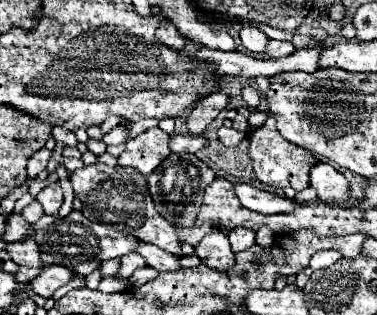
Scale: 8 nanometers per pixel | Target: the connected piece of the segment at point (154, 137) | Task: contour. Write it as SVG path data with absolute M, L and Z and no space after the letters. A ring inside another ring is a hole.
M153 127L135 139L129 139L117 161L121 167L133 167L143 177L149 177L169 153L169 135L159 127Z

